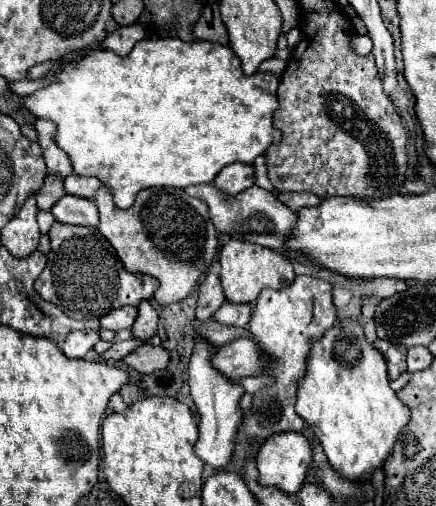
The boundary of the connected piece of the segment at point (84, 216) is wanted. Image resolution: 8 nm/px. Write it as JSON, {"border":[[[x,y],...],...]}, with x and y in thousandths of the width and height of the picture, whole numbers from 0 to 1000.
{"border":[[[149,385],[117,409],[126,437],[149,445],[190,445],[190,449],[222,449],[227,425],[222,409],[204,393],[181,393],[172,385]]]}

